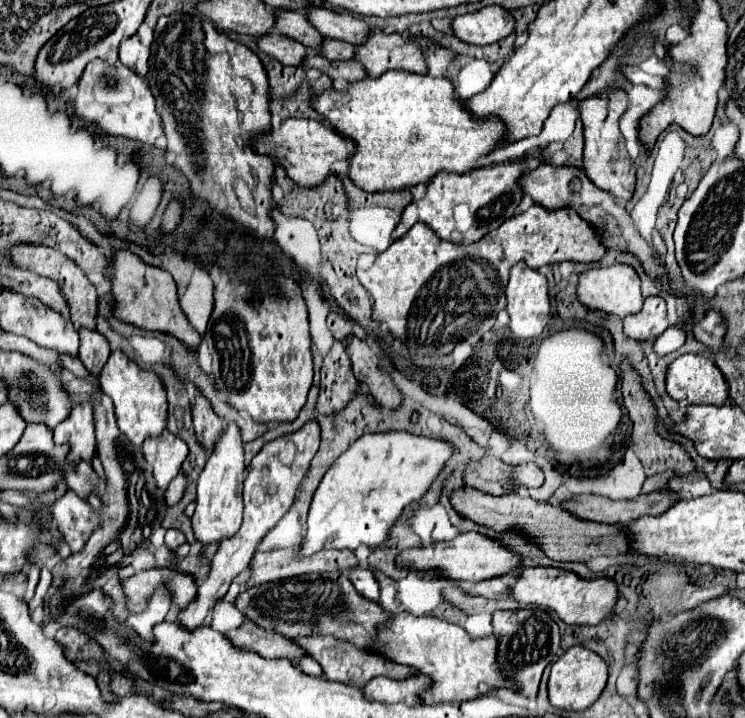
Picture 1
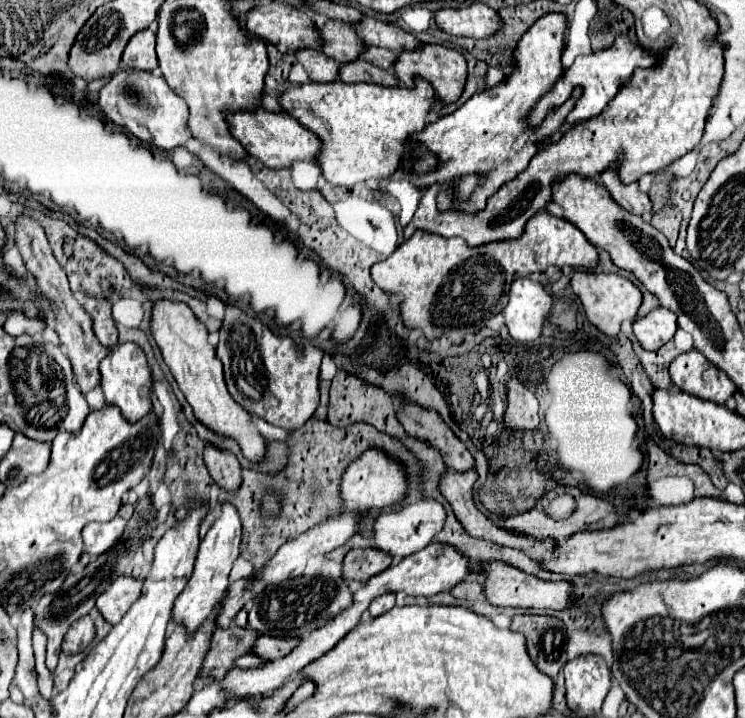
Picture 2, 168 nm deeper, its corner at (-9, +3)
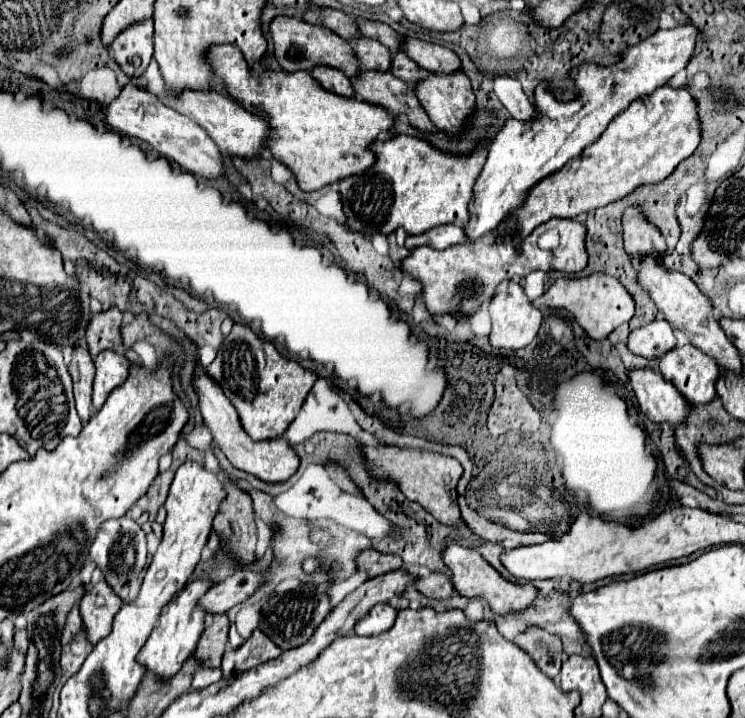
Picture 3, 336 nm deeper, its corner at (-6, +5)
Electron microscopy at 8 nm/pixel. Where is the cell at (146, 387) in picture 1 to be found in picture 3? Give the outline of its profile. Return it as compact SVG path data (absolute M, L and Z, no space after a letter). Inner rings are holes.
M103 350L97 358L95 358L95 368L97 368L97 376L93 382L93 406L95 410L99 410L107 396L125 382L127 372L129 372L129 360L113 350Z

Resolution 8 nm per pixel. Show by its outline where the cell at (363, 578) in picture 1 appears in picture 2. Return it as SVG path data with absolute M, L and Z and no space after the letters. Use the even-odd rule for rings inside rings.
M388 592L388 594L378 596L378 598L370 604L370 614L372 614L372 616L380 616L380 614L392 610L392 608L394 608L394 594Z

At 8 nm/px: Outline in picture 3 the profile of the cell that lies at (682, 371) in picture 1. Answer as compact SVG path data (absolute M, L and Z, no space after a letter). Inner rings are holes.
M687 344L675 348L661 358L661 374L669 380L691 406L711 402L715 394L715 378L719 378L719 366L713 358Z

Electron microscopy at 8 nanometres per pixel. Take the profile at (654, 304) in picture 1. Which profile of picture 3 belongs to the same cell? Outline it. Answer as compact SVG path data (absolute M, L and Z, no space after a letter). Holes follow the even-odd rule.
M655 320L639 330L633 330L627 340L629 352L643 358L661 358L665 352L675 348L675 336L671 324L665 320Z

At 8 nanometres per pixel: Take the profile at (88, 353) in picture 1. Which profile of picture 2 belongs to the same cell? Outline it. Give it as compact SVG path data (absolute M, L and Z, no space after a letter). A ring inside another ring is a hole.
M22 218L16 226L16 246L20 248L22 256L24 256L24 264L28 268L30 274L26 276L18 276L12 266L6 266L6 270L24 282L34 282L34 278L38 280L38 286L42 288L42 292L50 298L54 310L56 310L56 332L62 340L62 350L64 354L70 358L74 374L76 374L76 382L80 386L80 390L86 394L88 390L92 390L94 386L100 384L100 362L108 356L110 348L104 348L102 344L98 344L98 338L94 334L92 328L92 318L84 312L84 308L80 306L80 302L74 298L70 286L68 286L68 278L64 274L64 270L60 268L60 264L56 262L56 258L52 256L52 250L48 246L46 234L42 230L42 226L30 218ZM34 276L34 278L32 278Z

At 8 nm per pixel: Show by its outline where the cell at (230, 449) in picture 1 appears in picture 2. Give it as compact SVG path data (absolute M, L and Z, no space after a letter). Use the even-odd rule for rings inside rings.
M224 502L220 506L220 516L216 518L216 522L212 524L212 528L208 530L208 534L204 536L204 540L200 542L200 550L196 556L196 564L194 564L194 574L190 578L190 582L186 584L182 596L178 596L178 600L174 602L174 622L180 622L188 628L188 632L194 632L202 620L206 620L214 608L216 602L222 600L226 588L228 588L228 574L232 570L234 560L240 554L240 540L242 540L242 522L238 516L238 510L234 504Z

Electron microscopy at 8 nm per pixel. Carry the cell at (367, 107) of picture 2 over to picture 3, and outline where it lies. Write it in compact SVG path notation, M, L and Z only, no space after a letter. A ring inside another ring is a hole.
M233 44L211 46L207 50L207 60L211 62L213 76L223 84L229 98L239 102L247 112L261 116L269 124L271 132L267 140L267 150L273 154L275 160L279 160L293 172L303 192L319 190L347 176L361 174L363 170L373 166L375 156L369 152L369 144L375 140L377 134L387 132L395 122L395 116L387 114L387 110L383 110L381 106L371 106L369 102L359 102L357 98L339 98L337 94L331 94L329 90L323 90L309 72L293 72L293 74L261 72L257 74L247 68L247 62L241 50Z

